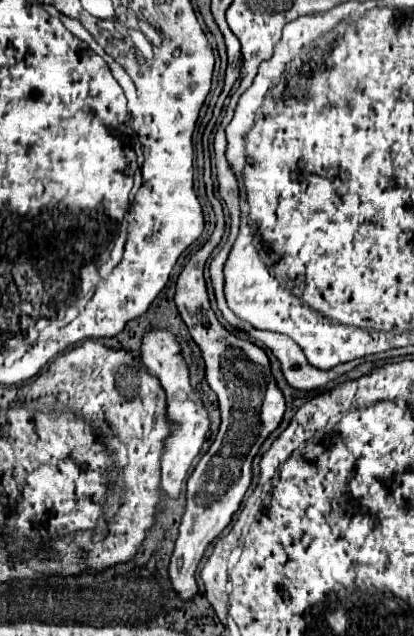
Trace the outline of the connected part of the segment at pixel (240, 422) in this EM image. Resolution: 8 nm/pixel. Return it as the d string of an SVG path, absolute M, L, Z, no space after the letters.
M206 166L206 196L216 214L216 228L210 240L190 258L182 274L176 282L176 296L174 302L182 320L186 322L192 340L198 344L204 364L206 364L206 382L218 396L218 406L222 412L222 424L216 440L212 442L210 450L200 458L192 476L188 478L186 486L186 514L180 524L180 536L176 540L176 550L170 560L170 582L174 592L180 596L182 602L190 602L198 594L198 586L194 580L198 562L204 556L206 546L222 534L222 530L230 524L234 512L238 510L250 482L252 482L252 460L264 440L278 428L284 416L284 396L276 386L270 360L262 348L258 348L250 340L240 340L232 332L228 332L216 318L210 308L206 282L204 282L204 264L212 250L218 246L224 234L224 214L222 204L212 190L210 166Z

